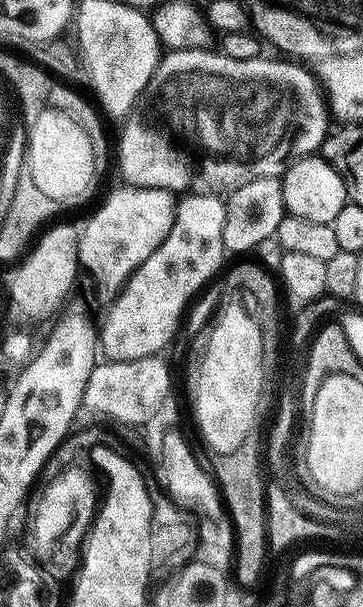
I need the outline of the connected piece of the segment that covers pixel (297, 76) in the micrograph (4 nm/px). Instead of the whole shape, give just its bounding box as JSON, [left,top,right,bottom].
[118,49,332,193]

